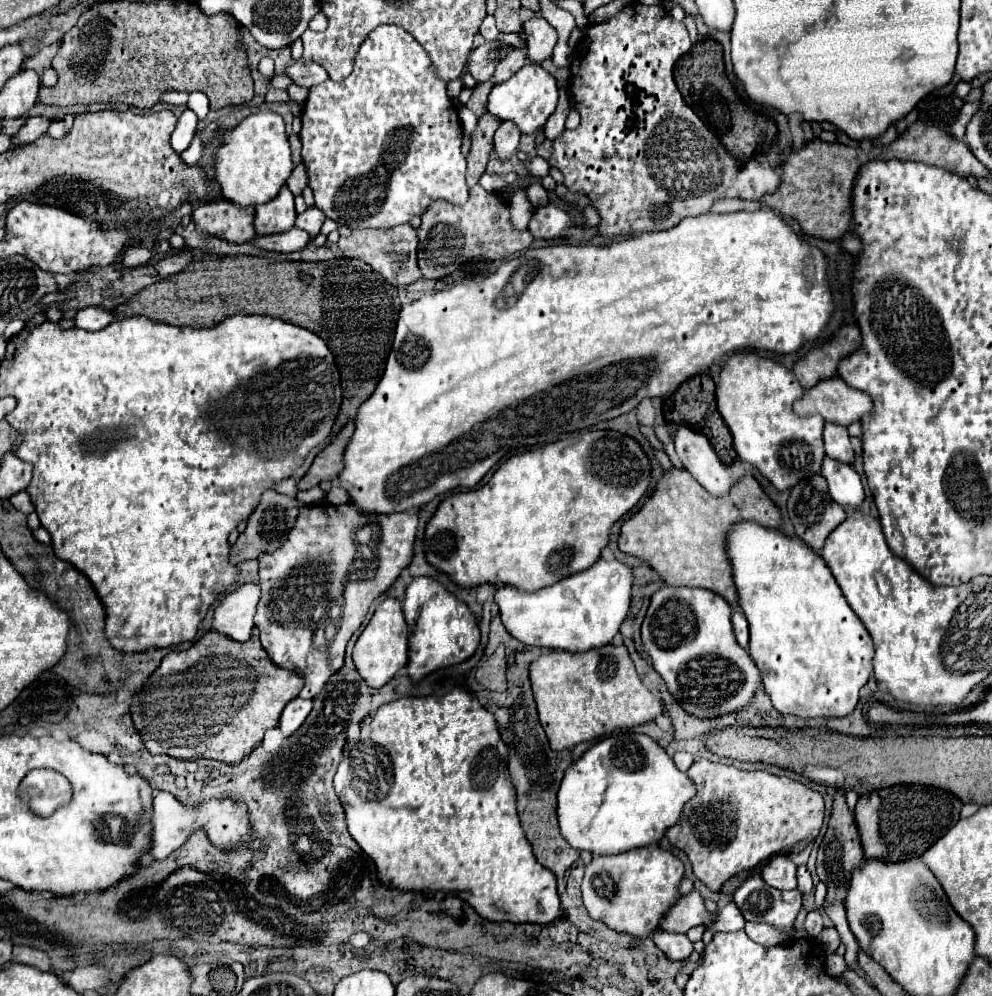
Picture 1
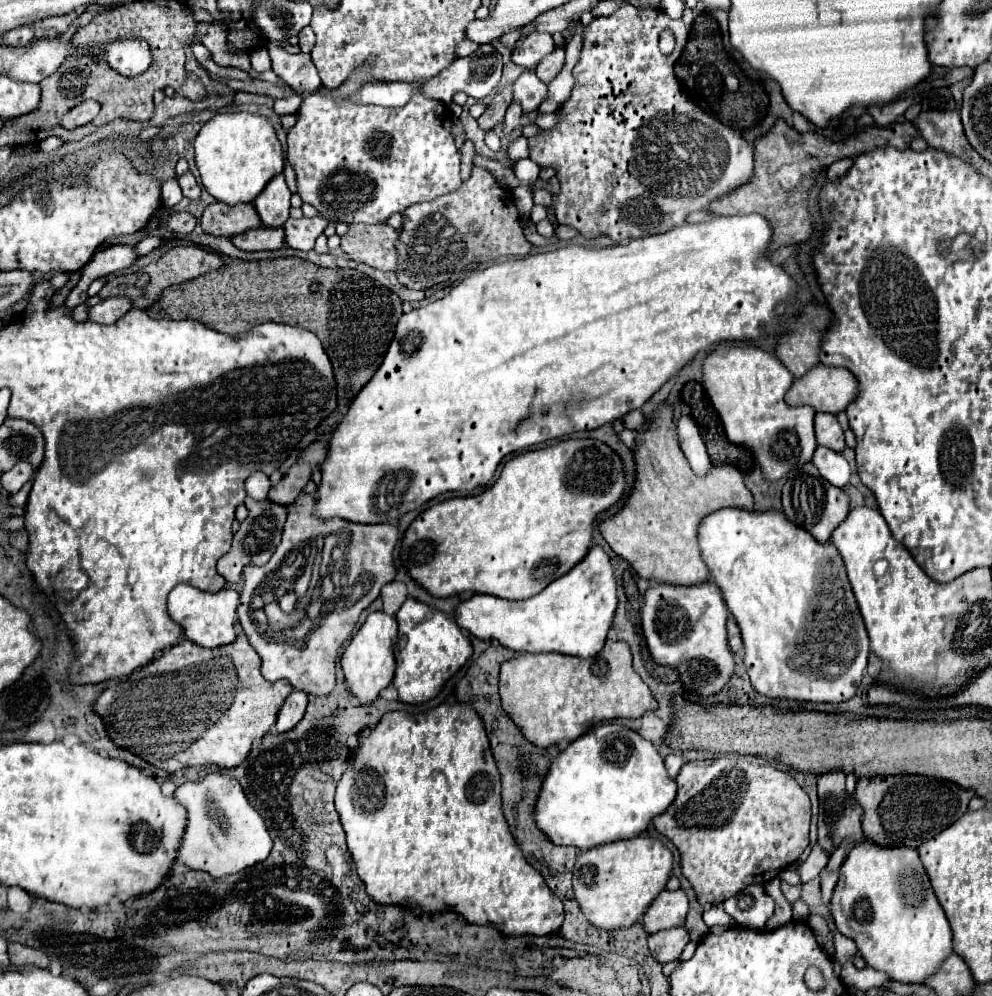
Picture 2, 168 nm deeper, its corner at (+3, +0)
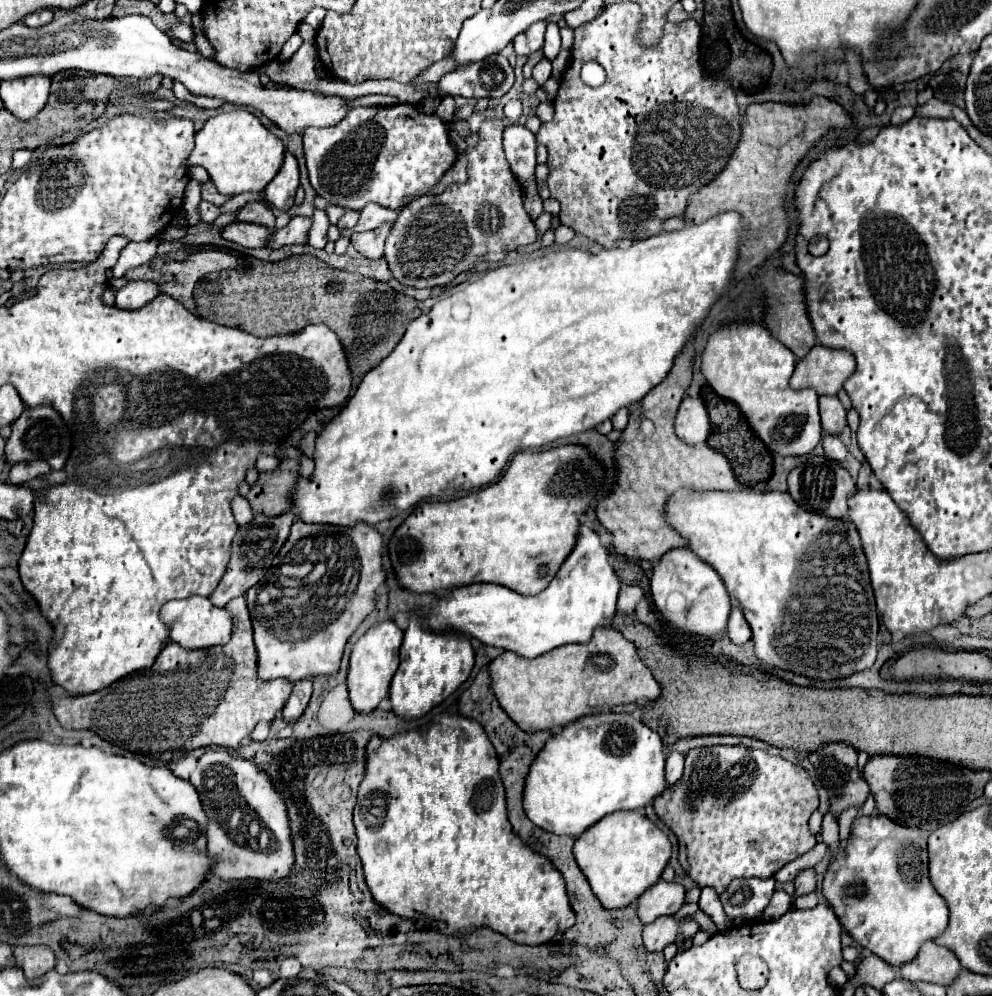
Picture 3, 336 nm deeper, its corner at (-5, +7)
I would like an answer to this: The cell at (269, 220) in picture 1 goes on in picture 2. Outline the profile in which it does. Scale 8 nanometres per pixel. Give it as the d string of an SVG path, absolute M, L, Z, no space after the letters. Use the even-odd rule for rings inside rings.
M276 175L270 179L270 183L264 187L264 191L254 199L254 207L268 227L282 227L288 219L290 211L290 189L284 181L284 175Z

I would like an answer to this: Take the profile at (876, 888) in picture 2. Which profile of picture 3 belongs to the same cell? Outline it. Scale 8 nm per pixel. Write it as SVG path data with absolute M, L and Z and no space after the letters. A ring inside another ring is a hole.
M858 816L852 824L850 838L840 844L838 858L830 864L824 880L824 896L834 908L846 932L866 950L888 962L900 966L912 962L926 940L938 938L948 928L946 900L934 890L928 876L928 850L926 838L918 828L900 828L886 816Z

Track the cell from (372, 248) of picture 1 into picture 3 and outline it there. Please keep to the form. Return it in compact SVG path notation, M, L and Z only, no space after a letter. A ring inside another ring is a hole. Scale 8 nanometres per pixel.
M384 222L382 226L368 232L352 232L352 246L370 260L380 260L384 256L384 240L392 230L392 222Z

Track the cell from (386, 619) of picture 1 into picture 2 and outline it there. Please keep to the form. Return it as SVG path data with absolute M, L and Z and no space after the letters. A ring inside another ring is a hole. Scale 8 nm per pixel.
M376 611L376 613L368 615L364 625L358 629L358 633L352 637L352 641L344 649L340 665L342 665L344 677L350 685L350 693L356 697L356 701L360 705L372 703L378 697L378 693L392 683L394 667L396 667L396 661L394 661L396 639L398 639L396 619L386 615L384 611Z

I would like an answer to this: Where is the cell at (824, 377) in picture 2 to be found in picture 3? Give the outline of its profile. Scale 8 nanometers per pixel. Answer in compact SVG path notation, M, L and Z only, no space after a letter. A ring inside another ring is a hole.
M816 344L804 360L796 362L796 370L790 378L794 390L814 388L820 396L836 396L848 376L854 374L856 362L850 352L828 350Z

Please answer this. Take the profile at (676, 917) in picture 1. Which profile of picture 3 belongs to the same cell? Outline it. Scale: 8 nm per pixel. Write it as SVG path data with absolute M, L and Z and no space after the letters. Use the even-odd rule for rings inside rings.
M658 880L644 892L644 898L638 900L638 916L644 924L652 924L664 914L676 914L684 906L684 898L686 888L682 884Z

